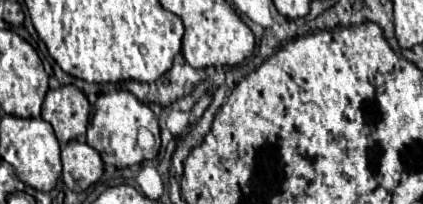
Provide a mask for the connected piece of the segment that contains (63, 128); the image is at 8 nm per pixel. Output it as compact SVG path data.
M76 86L48 90L42 104L42 118L52 124L56 138L66 144L86 132L90 102Z

